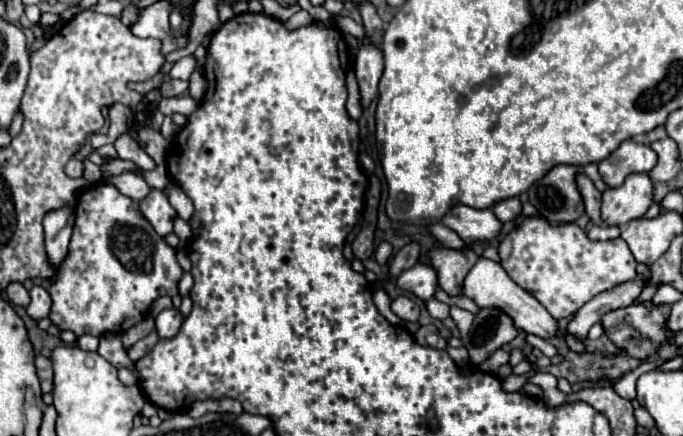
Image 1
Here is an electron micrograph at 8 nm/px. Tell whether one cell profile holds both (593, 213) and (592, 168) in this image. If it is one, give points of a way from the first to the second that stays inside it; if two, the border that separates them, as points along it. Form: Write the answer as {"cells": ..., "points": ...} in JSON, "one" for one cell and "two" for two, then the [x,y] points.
{"cells":"two","points":[[582,171],[587,175],[587,177],[589,177],[589,179],[591,179],[591,181],[593,181],[595,187],[601,193],[603,193]]}

